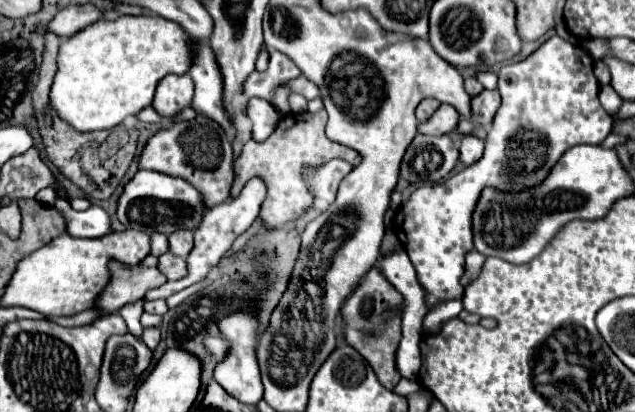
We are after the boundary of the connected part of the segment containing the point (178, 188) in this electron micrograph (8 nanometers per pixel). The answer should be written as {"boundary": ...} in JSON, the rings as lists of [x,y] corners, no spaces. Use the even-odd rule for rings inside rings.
{"boundary":[[[137,171],[137,175],[125,185],[119,201],[117,201],[117,219],[127,229],[137,229],[145,233],[161,231],[165,235],[177,229],[195,229],[203,215],[205,205],[201,203],[201,195],[187,181],[175,179],[157,171]]]}

